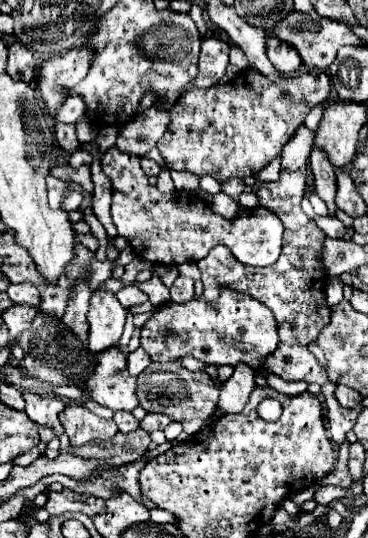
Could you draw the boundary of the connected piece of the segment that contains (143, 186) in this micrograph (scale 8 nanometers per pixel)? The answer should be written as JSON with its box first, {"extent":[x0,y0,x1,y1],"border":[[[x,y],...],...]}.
{"extent":[101,146,281,266],"border":[[[117,146],[109,148],[101,160],[103,172],[113,182],[111,216],[119,236],[131,242],[135,256],[149,260],[151,264],[183,264],[187,260],[199,262],[217,244],[227,246],[235,258],[249,266],[271,266],[281,254],[281,220],[267,208],[245,208],[239,204],[239,212],[233,218],[223,218],[209,208],[203,200],[181,204],[179,196],[161,194],[149,184],[149,176],[141,170],[139,158],[121,152]]]}

